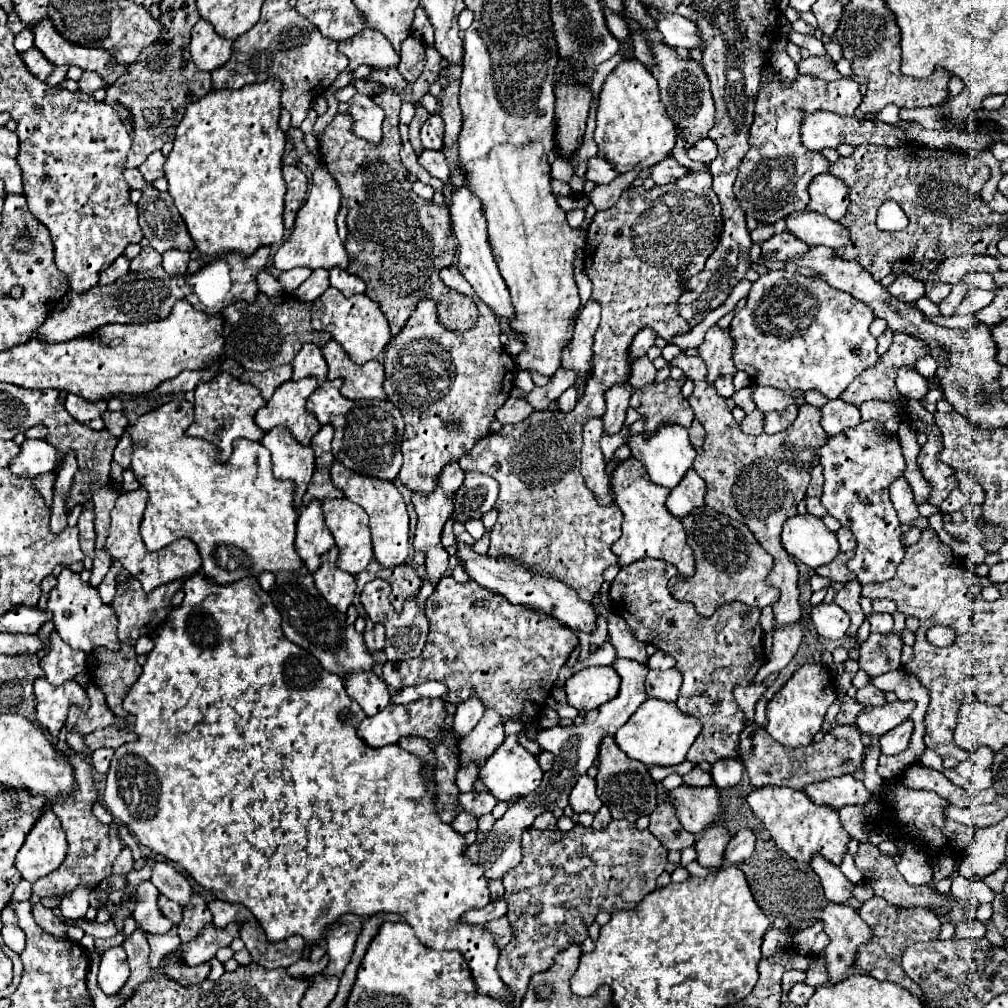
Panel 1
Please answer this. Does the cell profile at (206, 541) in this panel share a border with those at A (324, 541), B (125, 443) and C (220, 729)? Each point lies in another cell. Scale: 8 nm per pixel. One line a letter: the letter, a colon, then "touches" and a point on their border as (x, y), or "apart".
A: touches (294, 541)
B: touches (133, 446)
C: touches (226, 583)

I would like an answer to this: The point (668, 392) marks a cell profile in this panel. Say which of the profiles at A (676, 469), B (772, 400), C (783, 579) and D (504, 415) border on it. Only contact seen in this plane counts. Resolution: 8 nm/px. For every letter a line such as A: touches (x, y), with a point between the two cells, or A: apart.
A: touches (679, 425)
B: apart
C: touches (697, 419)
D: apart

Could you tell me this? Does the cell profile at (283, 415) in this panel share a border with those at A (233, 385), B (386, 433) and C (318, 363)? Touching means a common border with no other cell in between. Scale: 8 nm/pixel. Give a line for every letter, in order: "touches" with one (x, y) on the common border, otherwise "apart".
A: touches (255, 420)
B: touches (310, 411)
C: touches (307, 377)

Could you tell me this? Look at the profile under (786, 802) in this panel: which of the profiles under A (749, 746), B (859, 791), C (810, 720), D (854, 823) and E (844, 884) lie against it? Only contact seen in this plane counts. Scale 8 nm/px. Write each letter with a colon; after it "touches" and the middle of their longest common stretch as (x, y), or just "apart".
A: touches (780, 786)
B: touches (818, 803)
C: apart
D: touches (841, 824)
E: touches (823, 857)

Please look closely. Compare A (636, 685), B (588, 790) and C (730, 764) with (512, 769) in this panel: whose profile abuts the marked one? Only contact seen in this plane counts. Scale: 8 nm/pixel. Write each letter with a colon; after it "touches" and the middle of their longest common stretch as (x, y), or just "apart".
A: touches (538, 785)
B: apart
C: apart

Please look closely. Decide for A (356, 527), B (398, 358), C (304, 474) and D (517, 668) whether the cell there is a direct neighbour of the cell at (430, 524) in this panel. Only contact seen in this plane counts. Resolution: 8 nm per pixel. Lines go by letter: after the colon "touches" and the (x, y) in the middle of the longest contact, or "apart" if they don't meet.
A: apart
B: touches (438, 481)
C: apart
D: touches (440, 579)

